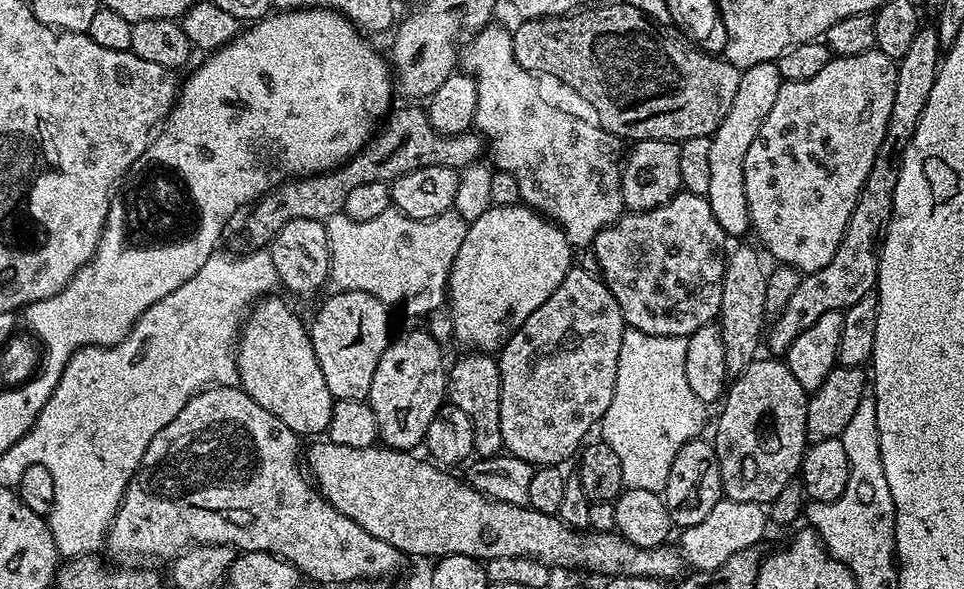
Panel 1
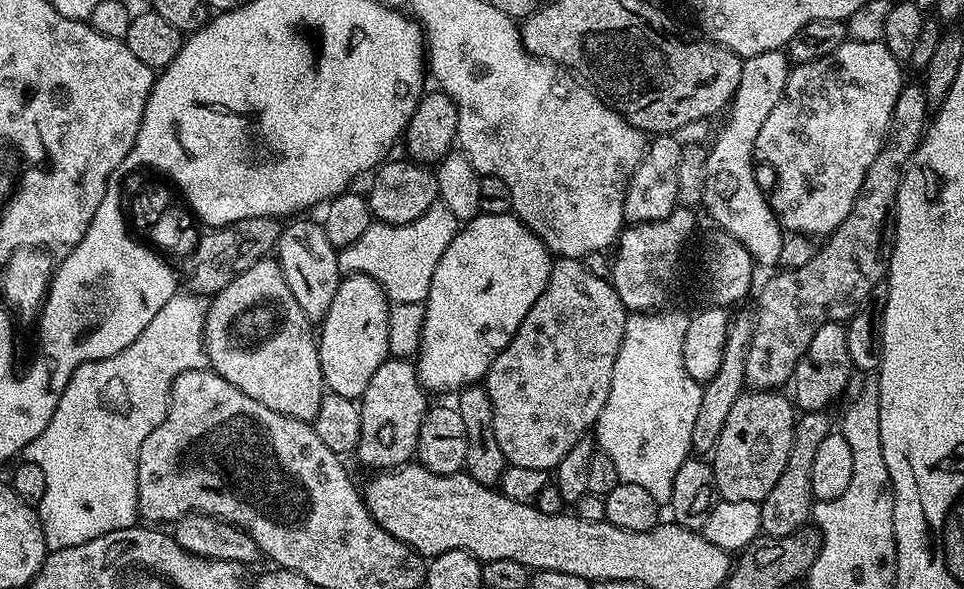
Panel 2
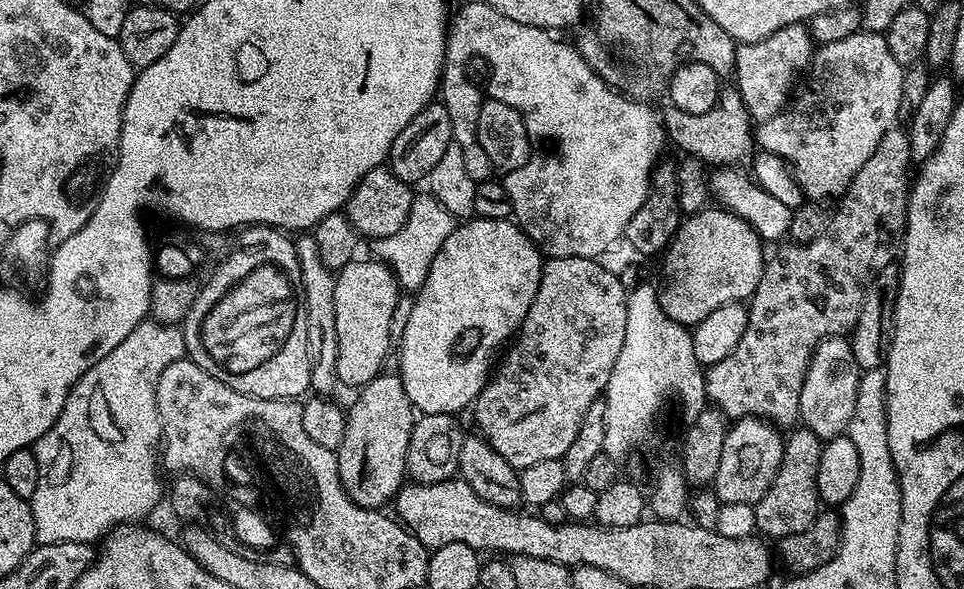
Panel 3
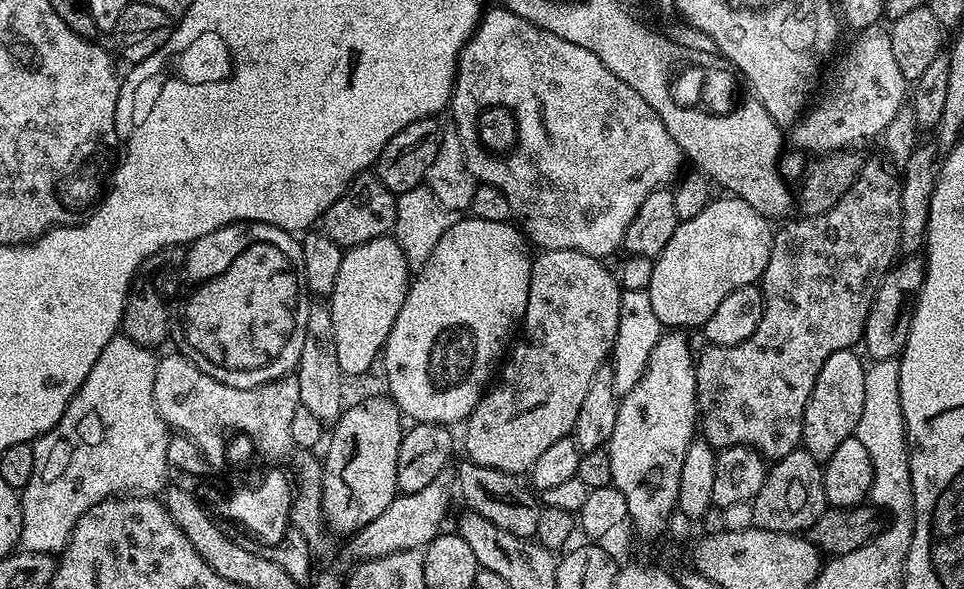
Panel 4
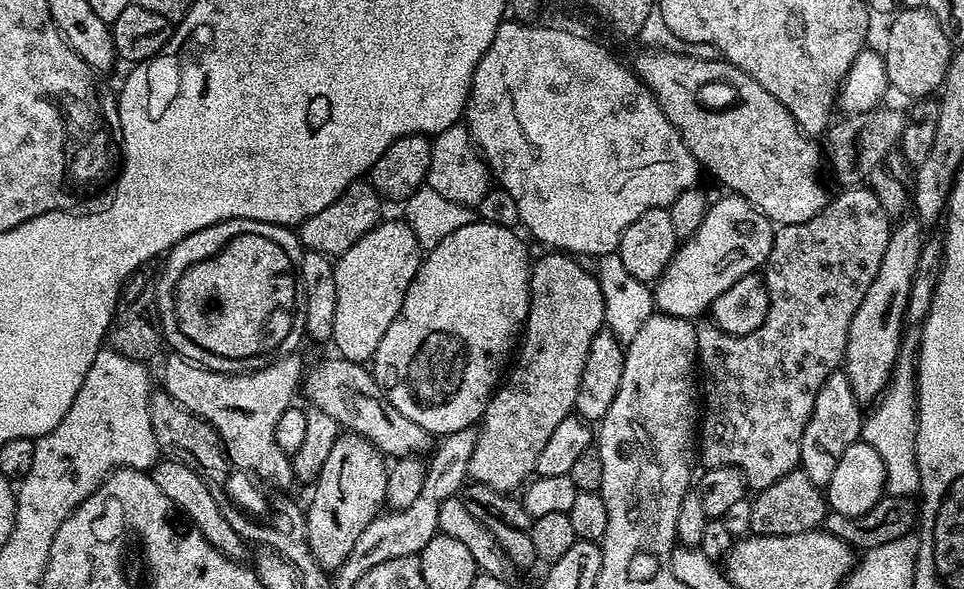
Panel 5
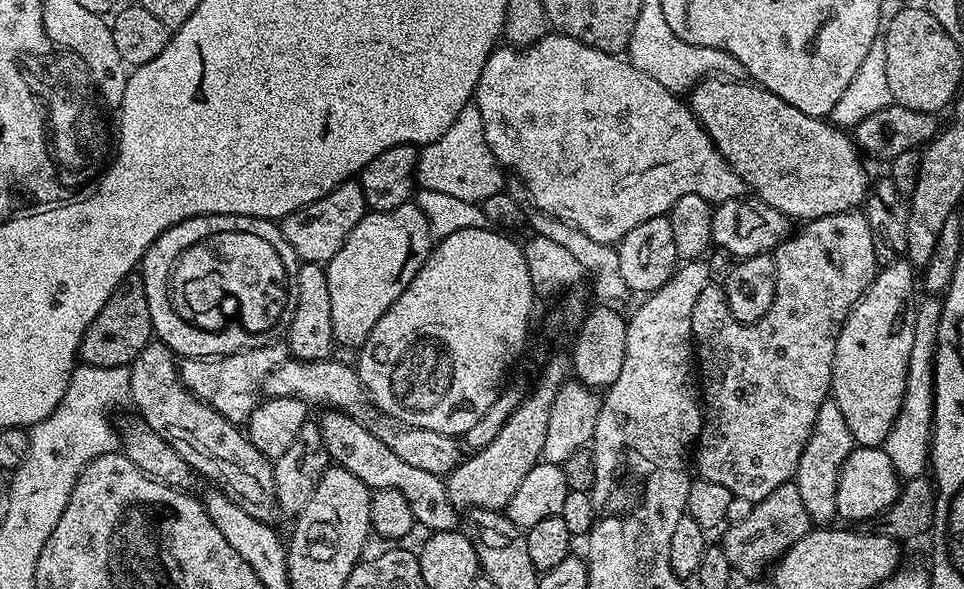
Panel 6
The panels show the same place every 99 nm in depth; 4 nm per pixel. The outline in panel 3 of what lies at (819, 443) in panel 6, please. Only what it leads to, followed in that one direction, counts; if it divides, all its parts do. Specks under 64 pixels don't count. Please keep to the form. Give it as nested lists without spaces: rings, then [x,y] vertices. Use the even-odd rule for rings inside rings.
[[[831,336],[820,341],[806,370],[806,382],[802,382],[799,423],[818,434],[821,442],[847,433],[850,418],[854,415],[854,402],[858,402],[860,374],[858,362],[854,362],[851,339]]]

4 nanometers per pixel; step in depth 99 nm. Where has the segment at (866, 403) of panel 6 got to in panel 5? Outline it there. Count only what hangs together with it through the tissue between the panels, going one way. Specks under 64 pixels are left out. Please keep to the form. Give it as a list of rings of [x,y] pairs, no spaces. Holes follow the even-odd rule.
[[[916,218],[906,219],[901,219],[901,224],[892,228],[886,242],[886,254],[882,254],[882,266],[878,266],[878,274],[874,282],[870,282],[866,298],[862,298],[862,306],[858,306],[850,322],[842,371],[850,378],[850,386],[861,402],[875,401],[888,387],[888,379],[900,356],[900,338],[906,331],[910,286],[924,259],[925,225]]]

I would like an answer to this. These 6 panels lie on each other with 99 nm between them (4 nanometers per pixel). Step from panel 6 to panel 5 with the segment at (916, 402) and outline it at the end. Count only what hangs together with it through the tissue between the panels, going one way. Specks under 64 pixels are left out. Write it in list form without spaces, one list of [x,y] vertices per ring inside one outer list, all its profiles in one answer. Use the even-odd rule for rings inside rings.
[[[908,324],[906,331],[900,338],[900,356],[896,359],[896,365],[892,371],[892,376],[888,379],[888,387],[880,393],[878,399],[875,401],[872,413],[865,415],[862,420],[862,427],[860,429],[860,439],[865,440],[870,446],[874,446],[874,450],[878,450],[878,455],[882,457],[882,462],[886,466],[886,482],[884,483],[885,493],[889,496],[907,496],[909,498],[915,497],[920,491],[920,471],[918,470],[918,458],[916,457],[916,356],[920,353],[920,324]]]

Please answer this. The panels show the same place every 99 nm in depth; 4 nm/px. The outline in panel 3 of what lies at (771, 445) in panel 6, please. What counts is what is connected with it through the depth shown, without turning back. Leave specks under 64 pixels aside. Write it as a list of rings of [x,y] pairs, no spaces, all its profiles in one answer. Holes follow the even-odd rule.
[[[900,126],[888,128],[886,134],[882,134],[882,142],[878,142],[878,150],[874,150],[874,154],[870,154],[870,158],[866,158],[865,164],[862,165],[862,170],[858,170],[858,174],[854,174],[850,186],[844,191],[844,195],[839,197],[837,204],[840,205],[837,206],[836,213],[834,211],[831,213],[828,229],[818,238],[814,238],[814,242],[806,242],[805,244],[788,242],[780,246],[785,246],[785,248],[780,248],[773,256],[771,253],[767,257],[762,278],[758,282],[758,286],[754,290],[754,294],[751,296],[750,303],[748,304],[746,334],[742,334],[742,342],[738,342],[738,346],[734,346],[734,350],[730,354],[726,354],[726,358],[722,358],[722,362],[714,362],[707,365],[704,372],[704,394],[707,403],[719,410],[729,421],[735,422],[744,416],[758,416],[767,420],[769,424],[779,426],[784,430],[791,429],[799,421],[802,382],[806,382],[806,370],[810,366],[814,350],[820,345],[821,340],[830,338],[831,336],[847,337],[851,333],[858,322],[858,318],[862,314],[862,302],[864,301],[864,295],[868,292],[869,286],[872,285],[872,279],[887,264],[893,263],[894,257],[897,255],[898,241],[903,237],[904,225],[908,222],[908,194],[910,191],[908,164],[910,165],[911,160],[912,151],[910,150],[910,138],[907,131]]]

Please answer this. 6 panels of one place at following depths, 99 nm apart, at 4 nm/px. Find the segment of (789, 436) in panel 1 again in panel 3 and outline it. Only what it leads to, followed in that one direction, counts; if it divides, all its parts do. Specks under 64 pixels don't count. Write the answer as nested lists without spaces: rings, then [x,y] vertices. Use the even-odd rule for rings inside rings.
[[[744,416],[735,421],[726,434],[726,442],[722,442],[722,462],[718,462],[718,474],[714,481],[714,491],[720,503],[742,502],[755,506],[766,490],[770,490],[778,474],[784,441],[781,429],[761,417]]]

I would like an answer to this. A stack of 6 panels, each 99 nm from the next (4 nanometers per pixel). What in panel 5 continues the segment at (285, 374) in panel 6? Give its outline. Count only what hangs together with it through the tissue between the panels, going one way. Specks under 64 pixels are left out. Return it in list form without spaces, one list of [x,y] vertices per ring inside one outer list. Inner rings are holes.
[[[343,358],[335,359],[322,361],[313,372],[311,369],[303,377],[302,392],[308,395],[307,403],[311,407],[330,414],[330,418],[334,418],[341,429],[366,438],[388,458],[424,454],[424,451],[427,453],[433,447],[433,433],[418,426],[418,422],[410,422],[406,414],[394,410],[394,406],[385,398],[383,388],[364,364]]]

